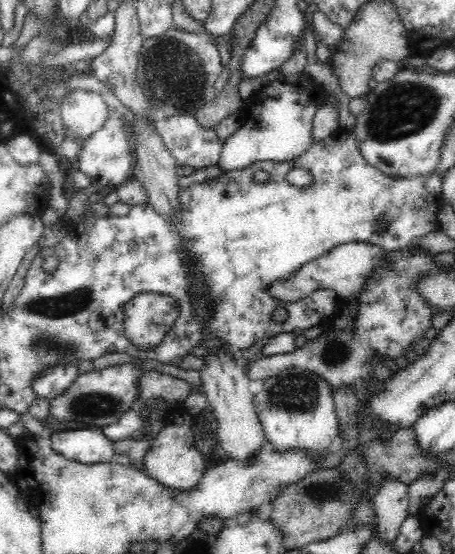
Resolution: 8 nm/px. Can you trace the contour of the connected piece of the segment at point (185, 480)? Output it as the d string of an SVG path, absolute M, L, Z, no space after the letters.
M174 412L171 424L162 428L152 443L144 462L144 472L152 479L177 491L188 491L200 483L200 477L206 471L203 456L196 449L192 434L193 417L188 412Z

